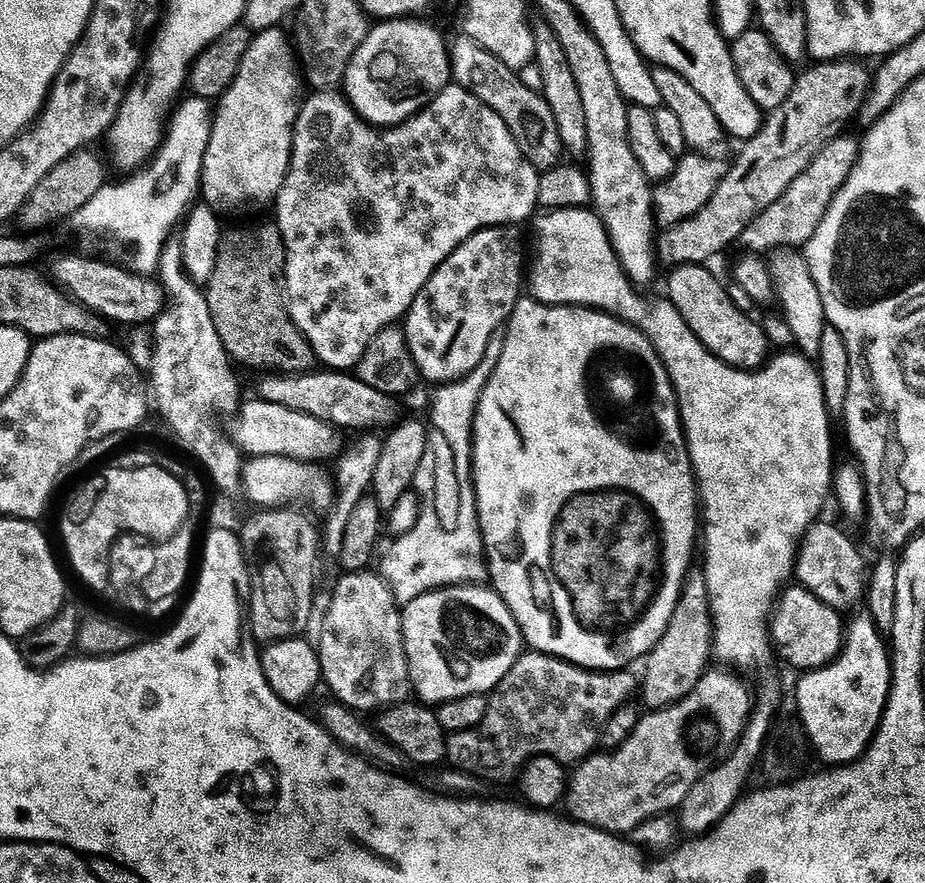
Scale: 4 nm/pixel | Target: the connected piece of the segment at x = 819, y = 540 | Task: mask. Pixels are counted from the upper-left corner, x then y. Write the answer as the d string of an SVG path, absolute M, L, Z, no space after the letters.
M817 522L812 525L800 541L800 551L796 553L795 579L799 587L810 590L826 606L847 614L851 608L865 603L870 581L870 564L864 561L860 548L836 524Z

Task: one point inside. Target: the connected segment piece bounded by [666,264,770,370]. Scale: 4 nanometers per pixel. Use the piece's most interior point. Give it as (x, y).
(732, 336)

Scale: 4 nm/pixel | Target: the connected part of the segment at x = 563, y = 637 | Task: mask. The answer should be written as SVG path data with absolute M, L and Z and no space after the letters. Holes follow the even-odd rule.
M521 298L517 302L506 325L506 342L502 350L502 358L498 358L498 366L494 366L482 390L482 398L476 404L476 421L472 427L472 456L478 456L478 448L482 446L492 448L494 458L492 462L486 462L484 478L504 478L504 482L500 484L502 508L510 508L514 510L514 514L520 516L520 520L512 520L512 512L504 512L506 520L480 520L480 532L488 532L487 538L484 539L484 554L491 587L495 588L496 593L502 597L506 606L514 614L524 635L524 643L529 649L556 656L558 659L565 660L566 663L576 664L579 668L587 668L594 672L614 672L627 669L635 660L643 661L662 638L678 606L678 598L680 591L684 588L684 581L688 579L688 573L693 567L692 552L695 544L696 547L698 544L696 474L692 470L692 459L684 437L684 424L680 421L680 407L676 401L676 392L673 388L664 388L664 380L667 376L654 346L640 333L640 329L635 324L628 324L618 316L601 312L599 308L541 304L535 298ZM604 344L612 344L612 348L624 348L624 352L636 352L636 360L640 360L640 364L659 364L656 367L656 416L660 416L660 428L664 428L664 444L660 444L656 452L632 452L628 444L620 444L616 436L608 436L608 432L604 432L604 428L600 428L596 420L592 420L592 412L588 412L588 400L584 400L584 360L588 360L588 356L592 356L596 348L604 348ZM532 512L540 520L524 520Z

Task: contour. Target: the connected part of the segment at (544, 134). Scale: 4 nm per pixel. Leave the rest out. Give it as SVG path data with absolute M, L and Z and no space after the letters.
M460 34L456 41L451 41L448 60L452 64L452 80L466 85L483 104L494 110L494 114L498 114L498 118L502 118L502 122L506 122L506 126L510 126L518 150L522 150L537 170L554 168L561 163L565 151L558 134L558 122L554 122L554 114L543 95L535 87L532 89L520 77L523 75L519 71L506 66L506 62L498 62L490 50L482 50L482 46L467 34Z

